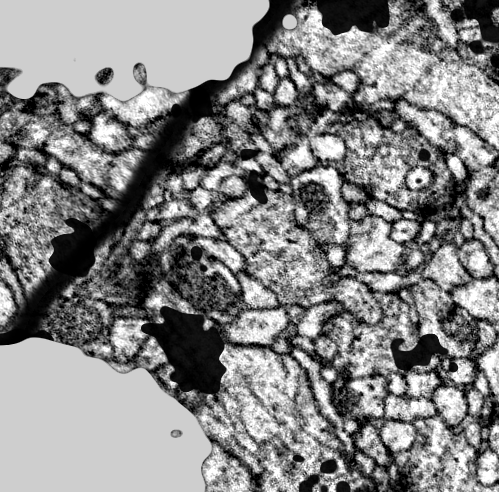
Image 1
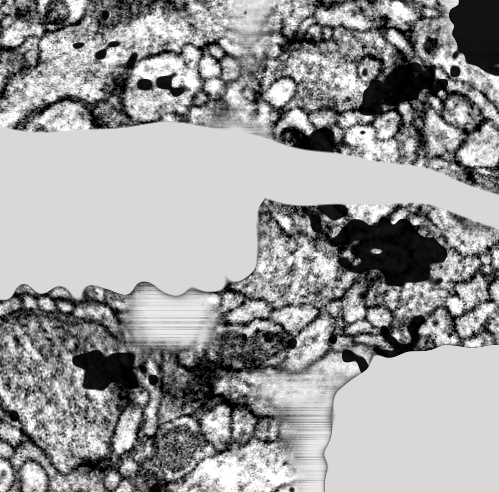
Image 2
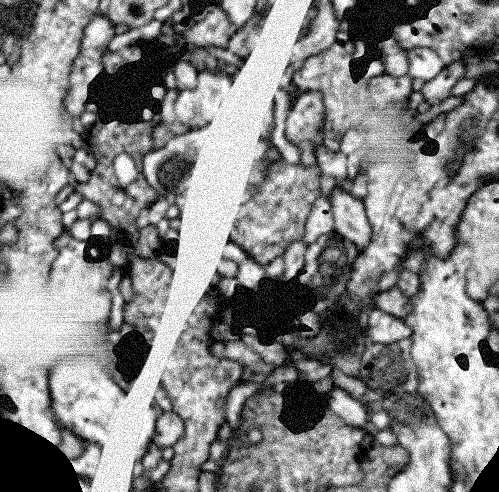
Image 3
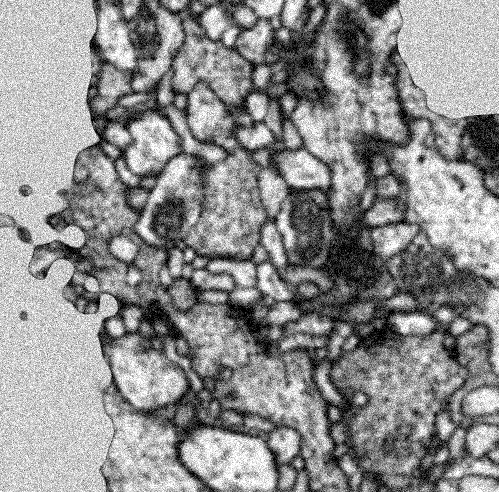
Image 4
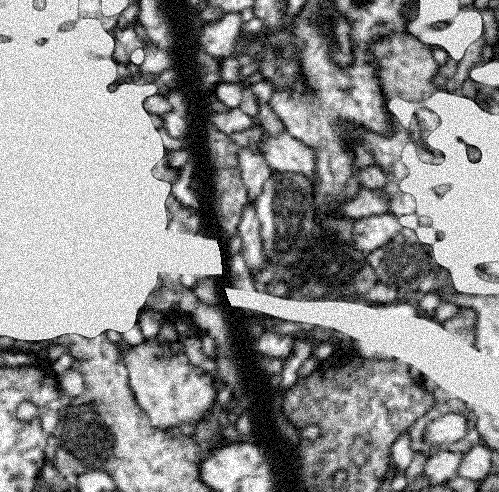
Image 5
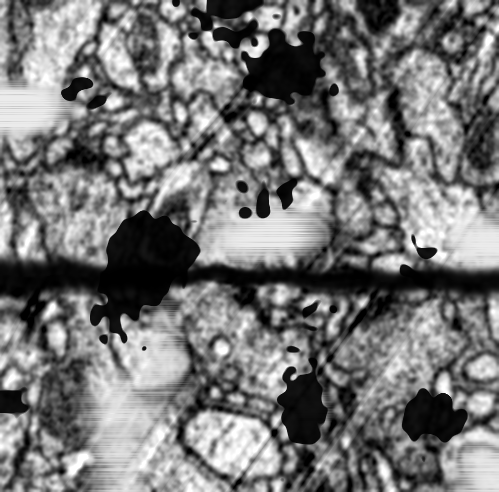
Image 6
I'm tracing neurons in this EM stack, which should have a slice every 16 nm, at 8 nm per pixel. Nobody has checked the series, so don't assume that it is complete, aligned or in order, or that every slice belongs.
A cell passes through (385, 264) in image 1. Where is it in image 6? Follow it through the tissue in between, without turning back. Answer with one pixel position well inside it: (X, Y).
(150, 148)

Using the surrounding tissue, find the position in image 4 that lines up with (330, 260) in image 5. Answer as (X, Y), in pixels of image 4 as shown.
(353, 264)

